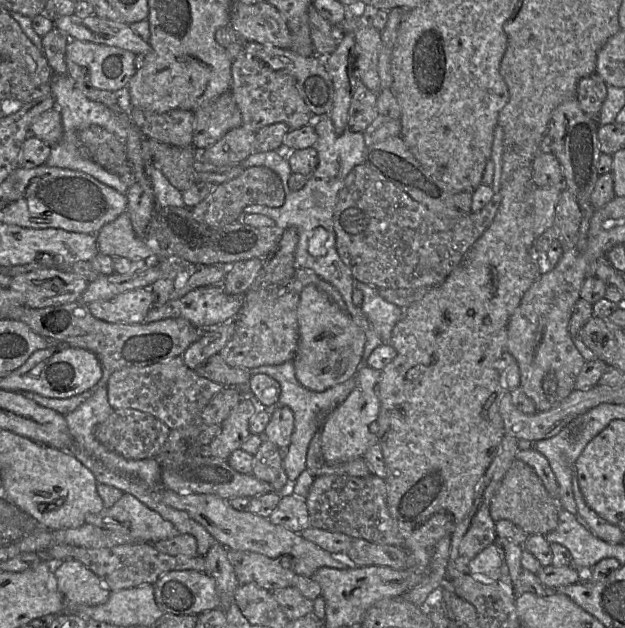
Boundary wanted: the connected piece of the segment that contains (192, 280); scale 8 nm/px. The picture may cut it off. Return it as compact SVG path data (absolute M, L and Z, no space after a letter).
M189 265L185 271L173 279L175 290L172 299L177 299L193 289L223 283L226 266L223 265Z

